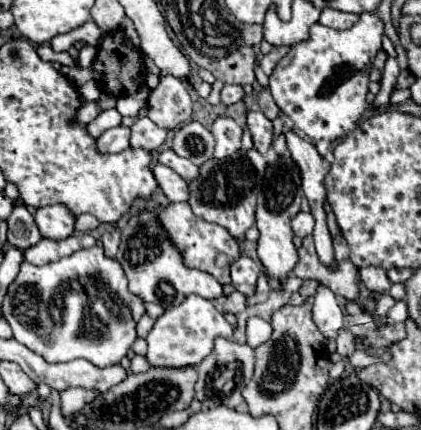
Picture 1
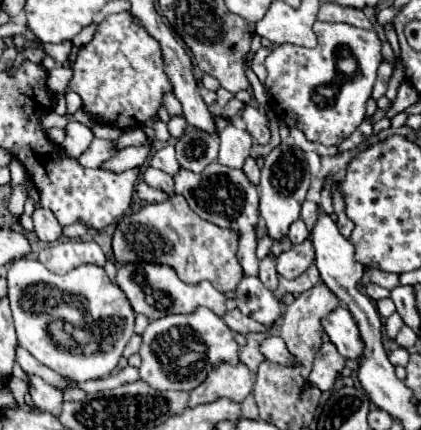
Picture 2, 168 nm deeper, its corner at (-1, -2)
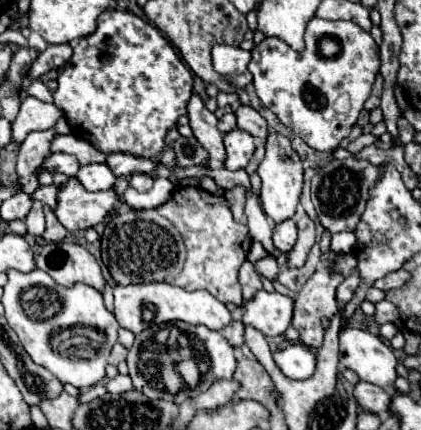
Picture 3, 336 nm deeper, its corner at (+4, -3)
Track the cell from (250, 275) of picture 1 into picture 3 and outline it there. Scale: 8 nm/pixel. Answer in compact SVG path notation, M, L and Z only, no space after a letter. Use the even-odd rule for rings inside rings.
M257 291L251 299L243 301L243 323L259 329L267 337L279 337L291 325L293 299L281 293Z

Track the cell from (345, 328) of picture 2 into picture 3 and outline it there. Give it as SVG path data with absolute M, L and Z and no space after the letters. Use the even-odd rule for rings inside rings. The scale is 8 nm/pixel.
M339 329L339 361L343 367L355 371L361 381L375 383L383 389L395 383L397 359L393 351L365 329Z

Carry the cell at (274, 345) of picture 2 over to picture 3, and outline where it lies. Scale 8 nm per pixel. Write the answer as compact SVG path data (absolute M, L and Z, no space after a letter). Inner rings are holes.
M301 343L277 349L273 353L273 359L277 367L283 371L283 375L287 375L289 379L307 379L309 375L313 375L315 351L303 347Z

